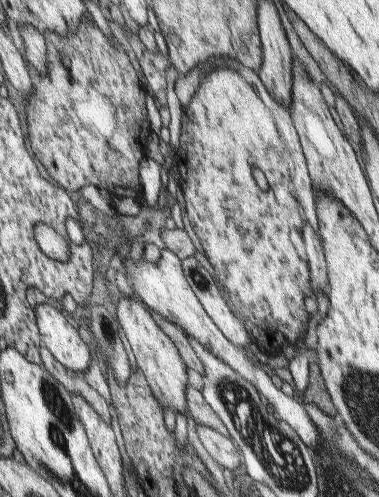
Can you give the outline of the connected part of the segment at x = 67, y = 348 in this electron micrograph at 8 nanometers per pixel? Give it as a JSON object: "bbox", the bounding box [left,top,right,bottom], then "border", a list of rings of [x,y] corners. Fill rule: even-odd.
{"bbox":[33,303,95,373],"border":[[[40,303],[35,305],[33,312],[37,328],[40,328],[41,342],[45,344],[51,356],[61,366],[75,373],[84,373],[95,356],[87,349],[77,329],[67,322],[62,311],[59,312],[51,304]]]}

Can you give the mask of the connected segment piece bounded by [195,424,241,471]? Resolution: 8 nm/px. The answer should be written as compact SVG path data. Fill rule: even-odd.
M195 424L195 432L207 454L219 466L230 471L239 466L241 458L229 436L223 436L223 434L219 434L213 428L203 426L203 424Z

